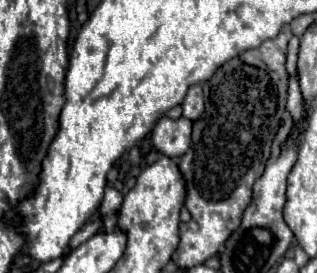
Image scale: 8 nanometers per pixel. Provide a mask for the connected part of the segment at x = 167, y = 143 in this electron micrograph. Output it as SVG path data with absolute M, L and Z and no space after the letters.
M164 116L154 126L150 138L152 138L154 148L160 154L168 158L176 158L176 156L182 156L190 148L190 134L192 134L190 120L184 120L184 118L170 120Z

